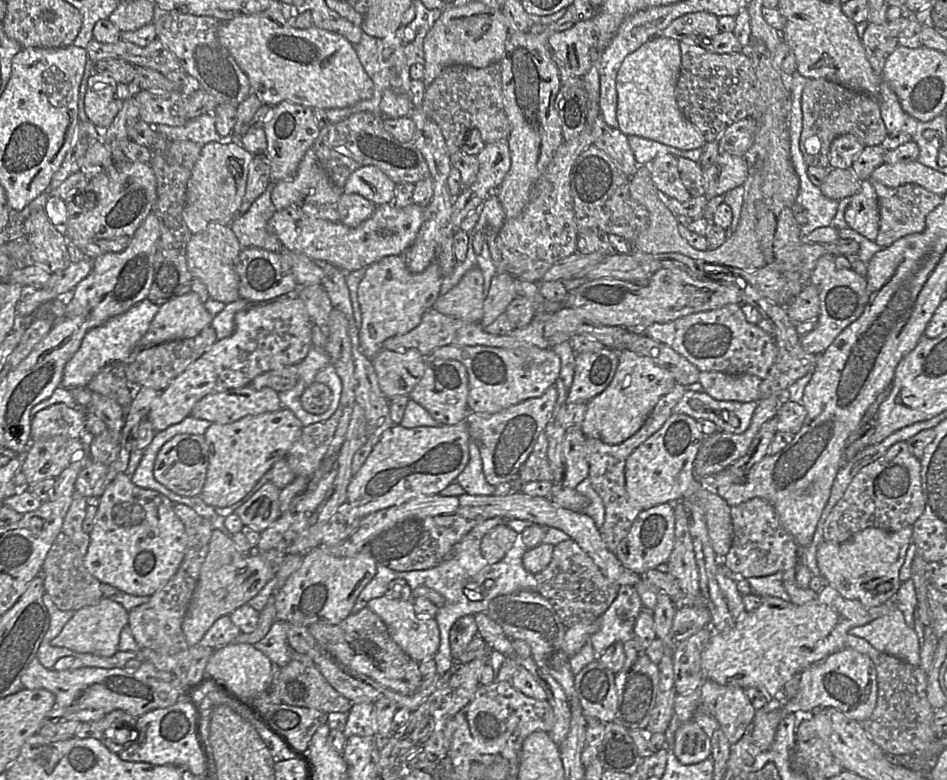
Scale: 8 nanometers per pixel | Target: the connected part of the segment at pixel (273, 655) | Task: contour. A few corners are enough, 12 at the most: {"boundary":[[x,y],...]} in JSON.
{"boundary":[[275,621],[256,649],[279,667],[291,660],[290,625]]}

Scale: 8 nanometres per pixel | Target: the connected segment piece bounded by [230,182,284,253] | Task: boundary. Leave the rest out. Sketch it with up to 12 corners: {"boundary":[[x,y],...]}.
{"boundary":[[271,183],[231,228],[242,249],[284,249],[271,233]]}

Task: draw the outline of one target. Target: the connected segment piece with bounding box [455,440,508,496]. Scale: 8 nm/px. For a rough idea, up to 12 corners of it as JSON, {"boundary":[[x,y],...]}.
{"boundary":[[470,440],[469,462],[456,481],[468,495],[507,493],[489,484],[479,448]]}

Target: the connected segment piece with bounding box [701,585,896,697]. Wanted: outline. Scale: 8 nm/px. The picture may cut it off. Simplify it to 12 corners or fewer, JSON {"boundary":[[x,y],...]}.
{"boundary":[[830,585],[803,605],[766,596],[713,633],[705,680],[774,697],[894,610]]}

